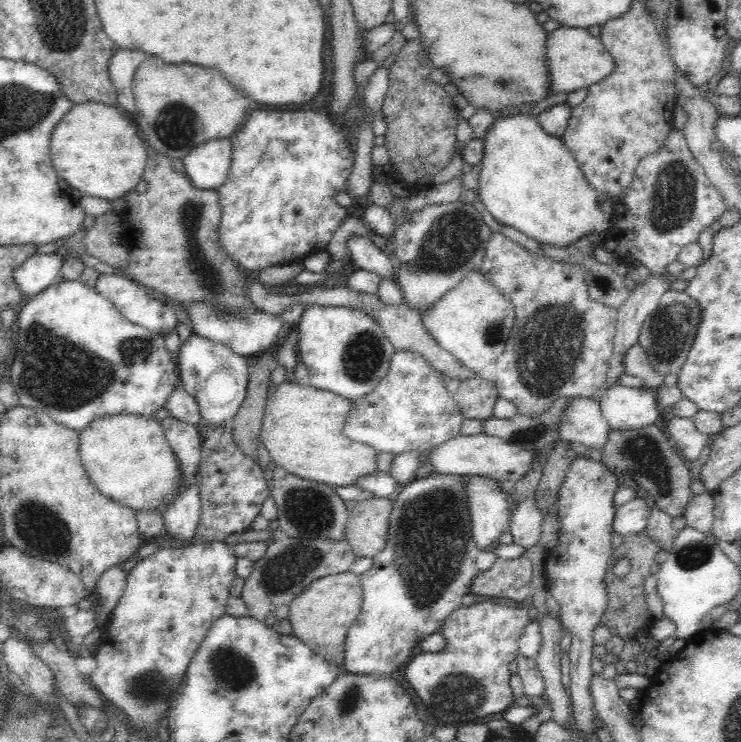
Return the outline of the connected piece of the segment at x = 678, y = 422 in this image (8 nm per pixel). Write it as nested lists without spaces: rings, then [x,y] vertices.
[[[688,418],[668,420],[668,432],[674,438],[677,450],[689,463],[700,458],[700,452],[710,444],[711,435],[700,433],[696,425]]]

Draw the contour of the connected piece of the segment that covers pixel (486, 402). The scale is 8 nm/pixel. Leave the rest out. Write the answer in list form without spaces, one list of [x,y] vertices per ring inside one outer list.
[[[478,376],[461,382],[452,395],[464,419],[484,421],[493,417],[499,393],[495,383]]]

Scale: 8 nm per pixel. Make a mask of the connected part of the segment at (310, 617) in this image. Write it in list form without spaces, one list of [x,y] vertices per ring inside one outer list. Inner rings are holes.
[[[346,571],[316,579],[291,602],[288,619],[294,628],[292,635],[326,658],[330,664],[342,666],[348,629],[358,620],[362,606],[363,588],[358,575]]]

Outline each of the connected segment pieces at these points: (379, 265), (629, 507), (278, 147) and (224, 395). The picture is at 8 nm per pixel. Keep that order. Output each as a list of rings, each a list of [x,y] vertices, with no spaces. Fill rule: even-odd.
[[[352,234],[346,238],[346,248],[354,263],[360,269],[365,269],[380,275],[381,279],[391,279],[394,276],[394,266],[388,254],[380,251],[379,247],[369,237]]]
[[[638,496],[615,509],[612,532],[626,538],[644,531],[651,513],[651,503]]]
[[[256,110],[248,117],[248,120],[241,126],[240,130],[236,130],[230,138],[232,144],[232,163],[230,172],[223,186],[217,190],[220,196],[220,207],[222,208],[222,216],[219,226],[219,237],[221,245],[225,248],[229,258],[234,261],[239,268],[254,276],[263,268],[277,265],[288,265],[293,261],[303,260],[310,254],[316,254],[320,250],[324,250],[328,246],[329,240],[334,236],[341,222],[346,218],[346,210],[342,206],[338,206],[333,200],[333,196],[339,192],[347,193],[345,188],[348,177],[350,177],[351,169],[354,163],[354,154],[346,145],[344,130],[340,130],[340,126],[333,126],[332,122],[325,117],[324,114],[312,110]]]
[[[192,332],[180,344],[175,362],[180,384],[198,404],[200,421],[196,426],[201,438],[206,437],[208,430],[232,422],[247,393],[246,370],[249,365],[246,357],[236,354],[229,346]]]

